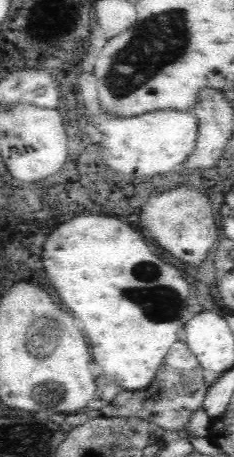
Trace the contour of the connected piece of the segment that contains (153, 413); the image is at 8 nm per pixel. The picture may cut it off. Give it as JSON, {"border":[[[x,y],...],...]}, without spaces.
{"border":[[[175,341],[150,387],[138,391],[122,389],[109,404],[99,409],[100,414],[105,417],[140,416],[154,426],[158,425],[166,430],[176,429],[180,432],[187,418],[202,406],[207,396],[209,386],[205,383],[203,370],[204,368],[189,348],[187,341]]]}

